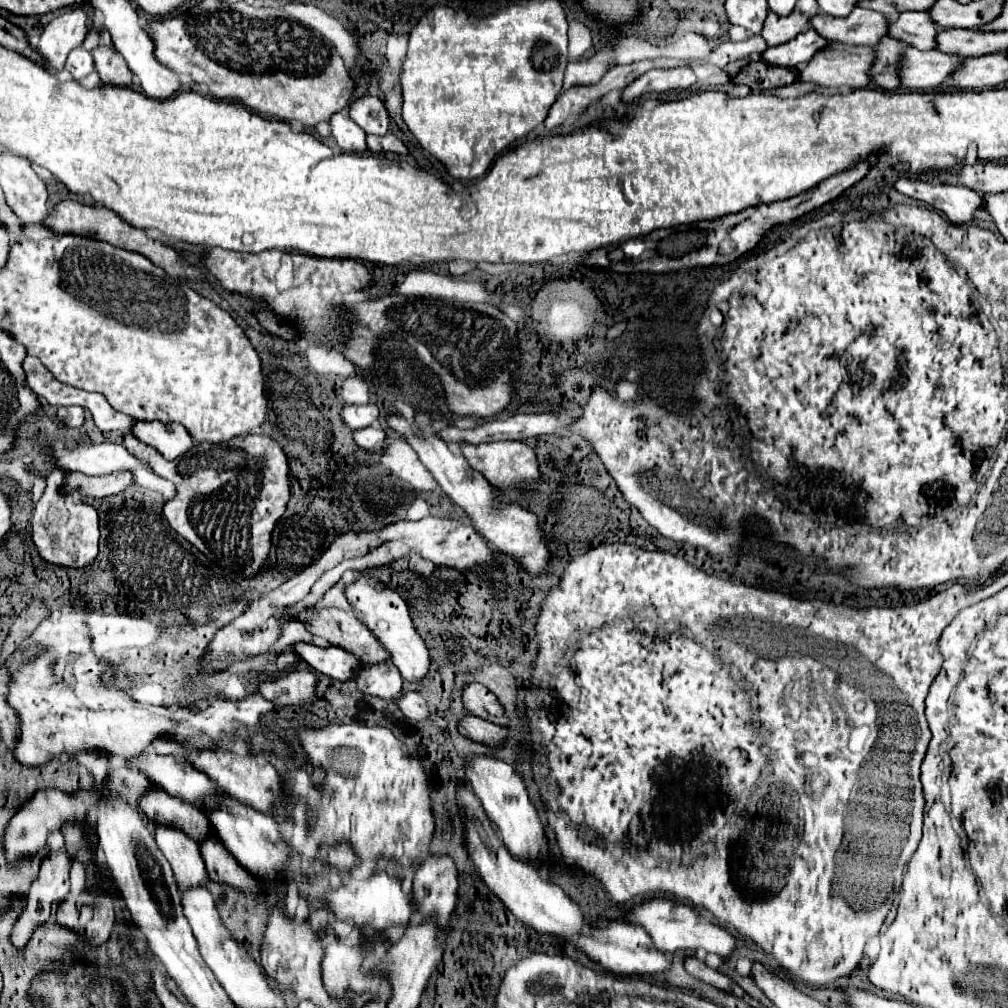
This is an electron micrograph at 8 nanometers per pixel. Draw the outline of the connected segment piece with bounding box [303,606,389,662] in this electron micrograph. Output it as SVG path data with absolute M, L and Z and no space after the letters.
M333 606L313 608L313 616L303 622L313 636L321 636L333 646L351 652L361 662L389 660L389 654L383 650L377 638L349 610Z

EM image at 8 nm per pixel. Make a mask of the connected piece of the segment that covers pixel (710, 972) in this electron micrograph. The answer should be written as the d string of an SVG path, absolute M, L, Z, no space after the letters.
M687 958L687 960L685 960L685 970L687 970L691 976L695 976L697 980L705 982L705 984L711 984L711 986L715 986L715 988L719 988L719 990L725 990L725 992L731 990L731 980L729 980L725 974L721 974L719 970L709 968L705 962L701 962L701 960L697 960L697 958Z

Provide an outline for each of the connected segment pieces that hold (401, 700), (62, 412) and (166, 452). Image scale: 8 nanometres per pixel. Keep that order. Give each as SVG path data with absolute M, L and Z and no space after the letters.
M401 692L393 704L397 704L397 708L411 720L425 720L429 714L427 702L423 700L423 696L419 692Z
M63 406L57 410L59 420L69 428L81 428L83 426L83 408L81 406Z
M145 420L135 422L137 426L133 426L131 430L135 438L157 448L167 460L175 460L193 446L189 432L177 422L145 422Z

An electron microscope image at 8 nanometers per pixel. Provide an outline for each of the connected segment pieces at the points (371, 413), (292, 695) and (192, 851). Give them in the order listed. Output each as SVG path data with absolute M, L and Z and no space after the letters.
M347 404L341 408L341 418L351 430L361 430L371 426L379 418L379 408L375 404Z
M285 670L277 678L259 682L257 688L277 706L315 702L315 676L309 670Z
M173 830L167 836L157 834L155 842L159 850L163 852L163 856L169 860L181 890L207 882L207 870L199 854L197 842L195 846L191 846L189 836L185 836L183 832L173 832Z

